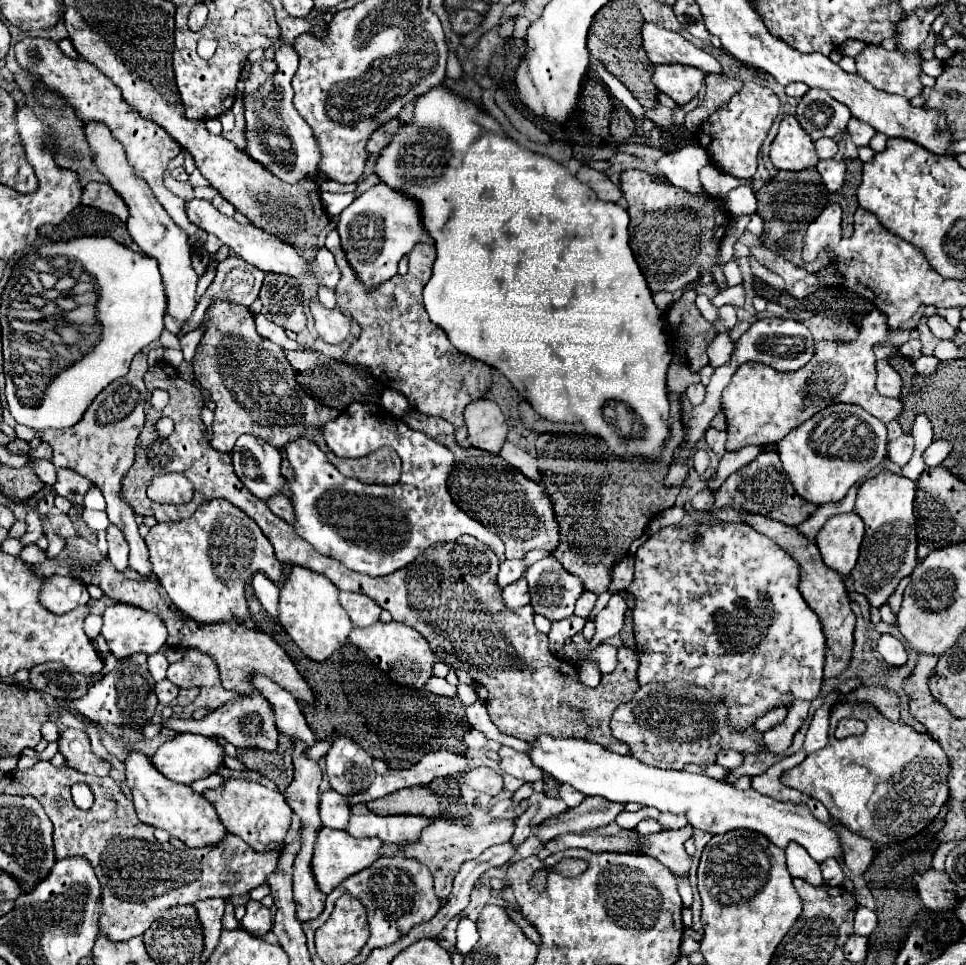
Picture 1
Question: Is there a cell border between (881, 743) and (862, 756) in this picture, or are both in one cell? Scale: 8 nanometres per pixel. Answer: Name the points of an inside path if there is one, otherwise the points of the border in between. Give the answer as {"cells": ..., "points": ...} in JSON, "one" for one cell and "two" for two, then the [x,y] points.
{"cells":"one","points":[[870,747]]}

